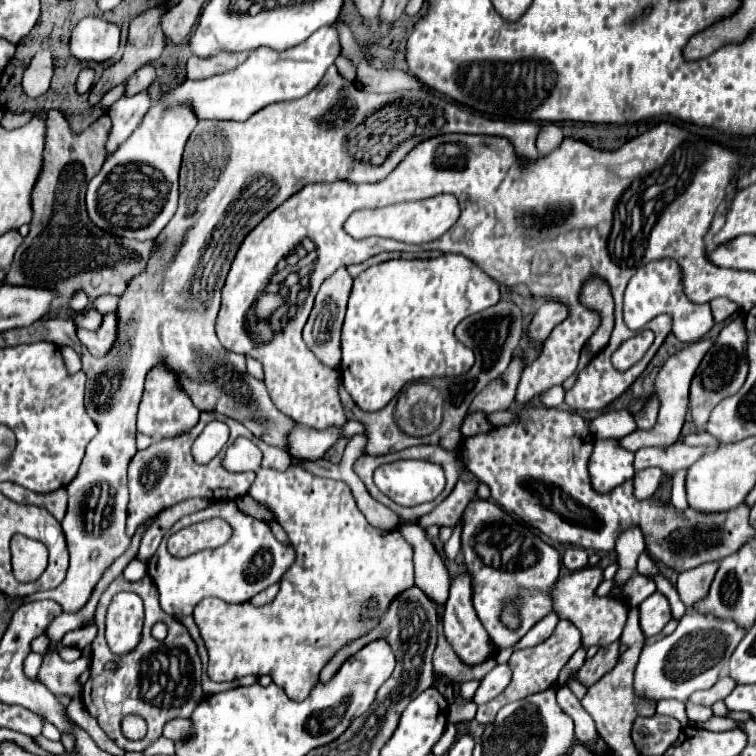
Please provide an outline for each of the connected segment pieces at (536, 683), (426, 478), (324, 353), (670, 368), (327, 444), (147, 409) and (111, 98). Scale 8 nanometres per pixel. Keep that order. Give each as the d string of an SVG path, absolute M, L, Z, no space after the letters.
M560 620L556 626L556 632L546 642L532 646L532 648L514 650L512 652L512 670L516 670L516 674L518 674L518 690L522 690L522 698L548 690L556 682L558 672L566 666L566 662L572 658L572 654L578 648L580 648L580 632L574 628L574 624L568 624L568 620Z
M423 460L384 464L375 470L373 480L382 493L402 506L432 502L444 490L444 470Z
M338 268L332 276L328 276L322 282L322 286L316 294L316 302L310 312L310 318L304 326L306 346L316 350L318 360L322 360L328 366L340 366L340 332L342 332L342 322L344 322L350 290L352 290L352 276L346 272L346 268Z
M704 338L704 340L698 340L686 348L682 348L680 352L676 352L674 356L670 356L664 366L660 368L658 376L656 376L656 382L654 382L654 394L658 396L658 402L660 402L660 408L658 408L658 420L656 420L656 426L652 430L636 430L624 438L620 438L620 448L624 450L630 450L630 452L636 452L644 446L670 446L678 440L680 436L680 430L684 426L684 420L686 420L686 412L688 412L688 388L690 388L690 380L700 364L700 360L704 358L704 354L708 352L708 348L712 346L712 340Z
M350 420L350 424L344 428L328 428L324 432L296 426L288 432L288 452L296 460L314 462L314 460L322 458L324 452L328 448L332 448L342 436L352 438L354 434L366 434L362 422Z
M160 364L160 368L154 368L148 374L144 396L140 402L138 432L158 438L158 440L172 438L172 436L180 436L180 434L186 434L188 430L192 430L198 424L198 418L200 418L198 408L192 404L192 400L188 400L188 396L184 396L184 390L176 384L174 374L168 372L164 368L164 364Z
M120 84L120 86L116 86L116 88L112 88L104 98L102 98L102 102L100 102L100 106L104 108L104 110L108 110L120 96L122 96L122 92L124 92L124 84Z

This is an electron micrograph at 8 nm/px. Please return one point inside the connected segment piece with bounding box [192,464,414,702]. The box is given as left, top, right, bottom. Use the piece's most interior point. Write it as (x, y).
(346, 573)

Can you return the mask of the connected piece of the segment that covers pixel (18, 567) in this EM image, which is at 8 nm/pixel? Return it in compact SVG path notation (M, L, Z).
M15 534L12 538L12 566L20 582L32 582L48 566L48 550L36 540Z

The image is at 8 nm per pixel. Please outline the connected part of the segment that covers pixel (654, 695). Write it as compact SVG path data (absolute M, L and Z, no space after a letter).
M688 612L670 636L646 642L636 666L634 688L638 694L652 700L676 698L686 702L692 692L706 690L718 680L726 666L726 658L732 656L742 638L744 628L740 628L734 620L720 620L702 612Z

